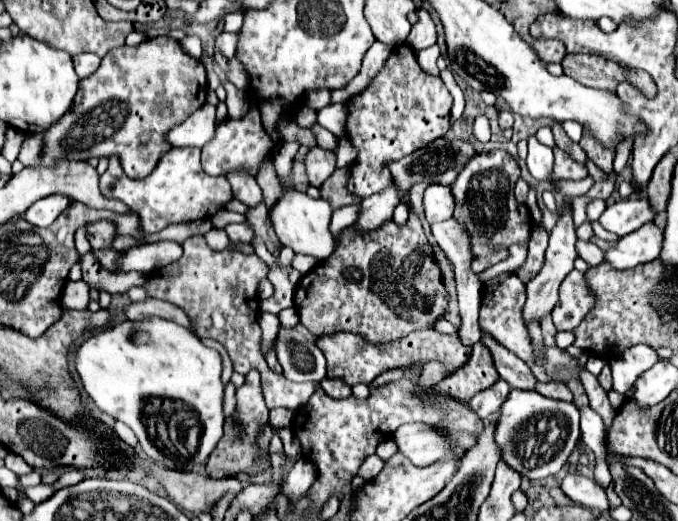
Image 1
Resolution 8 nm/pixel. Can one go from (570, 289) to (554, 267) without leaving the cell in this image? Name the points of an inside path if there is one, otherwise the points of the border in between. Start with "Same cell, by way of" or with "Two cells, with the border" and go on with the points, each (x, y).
Two cells, with the border (551, 313), (558, 302), (559, 288), (562, 281), (568, 273), (575, 270)

